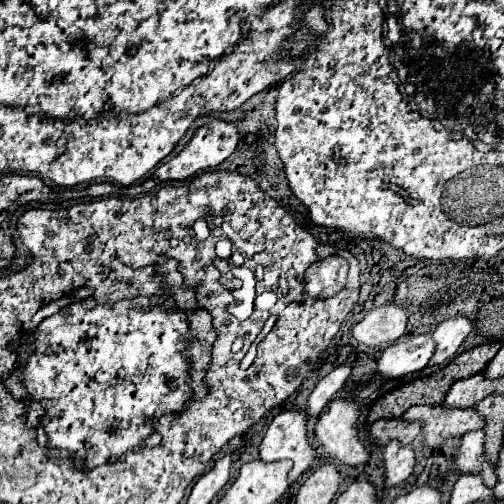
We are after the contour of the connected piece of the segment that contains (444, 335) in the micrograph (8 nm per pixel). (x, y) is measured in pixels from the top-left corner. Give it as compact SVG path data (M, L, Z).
M464 316L450 318L450 320L444 320L442 324L438 324L432 334L436 352L432 354L430 364L442 364L442 362L454 358L458 346L466 340L470 330L472 330L472 322Z

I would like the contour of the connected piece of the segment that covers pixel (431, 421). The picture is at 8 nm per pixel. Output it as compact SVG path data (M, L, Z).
M412 406L400 420L404 422L422 422L422 444L436 450L454 436L464 436L468 432L480 430L484 420L474 412L474 408L446 408L446 406Z

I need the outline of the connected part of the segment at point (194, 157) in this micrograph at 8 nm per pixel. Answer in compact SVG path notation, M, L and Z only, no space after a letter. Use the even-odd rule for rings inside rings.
M208 116L208 122L194 132L190 142L182 148L182 152L178 152L166 164L160 164L160 168L156 170L156 178L158 180L186 180L208 168L216 168L220 162L224 162L236 150L236 144L238 144L236 126L232 122L224 122L220 118Z

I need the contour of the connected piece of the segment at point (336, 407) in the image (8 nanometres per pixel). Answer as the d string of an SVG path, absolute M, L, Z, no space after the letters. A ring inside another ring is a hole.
M334 400L316 424L316 440L330 460L344 466L358 466L368 460L368 448L356 432L358 406L350 400Z

